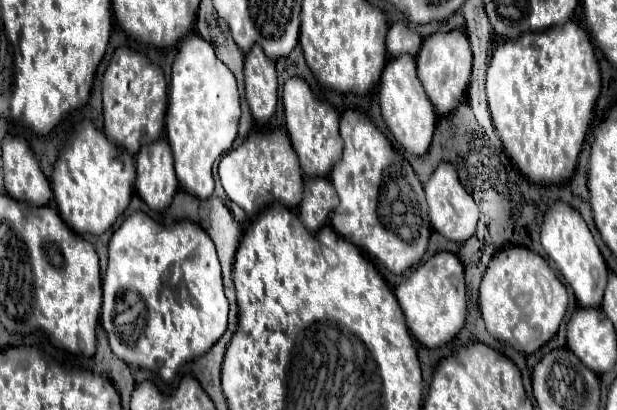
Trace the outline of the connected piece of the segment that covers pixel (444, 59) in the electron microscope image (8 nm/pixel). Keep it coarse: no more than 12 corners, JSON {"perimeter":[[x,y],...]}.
{"perimeter":[[463,30],[425,38],[417,74],[437,114],[463,100],[471,44]]}

